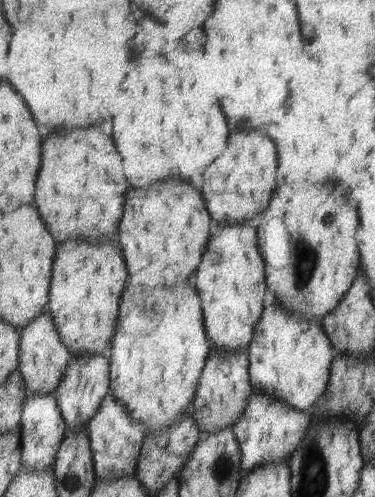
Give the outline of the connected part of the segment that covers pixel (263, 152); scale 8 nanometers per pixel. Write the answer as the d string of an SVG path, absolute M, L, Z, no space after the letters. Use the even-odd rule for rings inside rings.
M237 128L229 138L229 148L203 174L203 192L209 200L209 212L217 222L247 220L269 206L277 186L277 146L259 128Z

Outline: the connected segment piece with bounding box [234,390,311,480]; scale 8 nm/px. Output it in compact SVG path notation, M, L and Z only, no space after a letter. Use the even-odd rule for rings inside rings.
M259 390L253 391L249 398L249 406L241 420L235 426L237 442L241 444L241 480L247 474L255 472L259 466L267 466L273 462L291 462L291 456L299 451L303 440L307 438L307 430L311 426L311 418L301 410L287 406L285 402L267 396Z

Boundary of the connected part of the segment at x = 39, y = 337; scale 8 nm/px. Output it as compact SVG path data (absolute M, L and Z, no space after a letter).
M41 314L25 330L20 331L20 335L20 371L25 380L26 396L33 394L45 396L55 393L73 357L67 346L63 344L53 318L50 314Z

